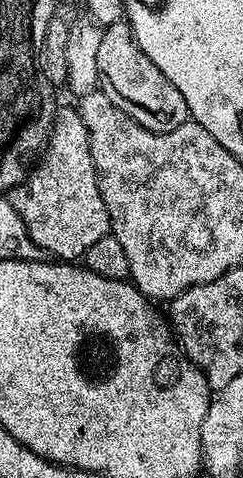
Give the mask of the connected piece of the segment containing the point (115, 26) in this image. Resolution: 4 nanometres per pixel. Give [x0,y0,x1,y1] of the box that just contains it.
[97,19,189,133]

